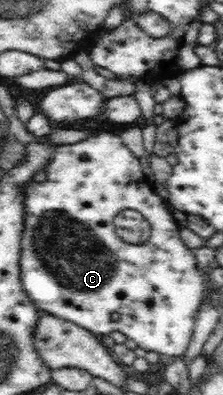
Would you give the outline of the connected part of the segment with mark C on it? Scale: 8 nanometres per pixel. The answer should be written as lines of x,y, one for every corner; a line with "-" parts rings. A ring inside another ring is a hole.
91,131
91,136
87,139
81,140
74,144
63,144
59,146
57,153
54,154
54,160
46,166
46,180
43,182
31,181
26,186
26,220
25,230
22,234
21,240
21,254
20,254
20,280
25,289
25,293
29,299
33,301
40,311
49,313
52,316
69,321
89,330
95,336
109,335
109,332
119,331
123,333
127,339
135,340
138,348
143,348
143,353
153,350
159,354
167,356
182,358
185,350
189,347
189,340
193,335
193,324
195,324
195,312
199,312
201,302
207,298
207,278
201,270
197,270
197,262
193,258
193,252
189,248
183,246
180,238
180,228
177,225
173,215
169,213
169,209
165,207
165,201
162,200
149,180
145,178
145,174
141,172
141,164
139,159
131,153
131,150
123,143
119,132
112,131
-
133,210
141,213
145,221
149,223
151,230
151,238
145,244
130,244
116,235
114,228
114,219
122,211
-
117,312
119,320
113,322
111,314

